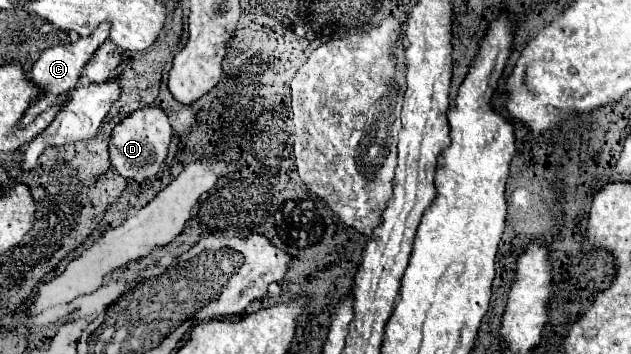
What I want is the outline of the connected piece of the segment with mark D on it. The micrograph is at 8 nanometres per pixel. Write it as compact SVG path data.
M152 106L138 108L114 128L112 138L110 138L110 144L112 144L110 162L118 170L118 174L128 180L142 182L146 178L154 178L166 160L170 136L172 136L172 128L162 108L152 108Z

